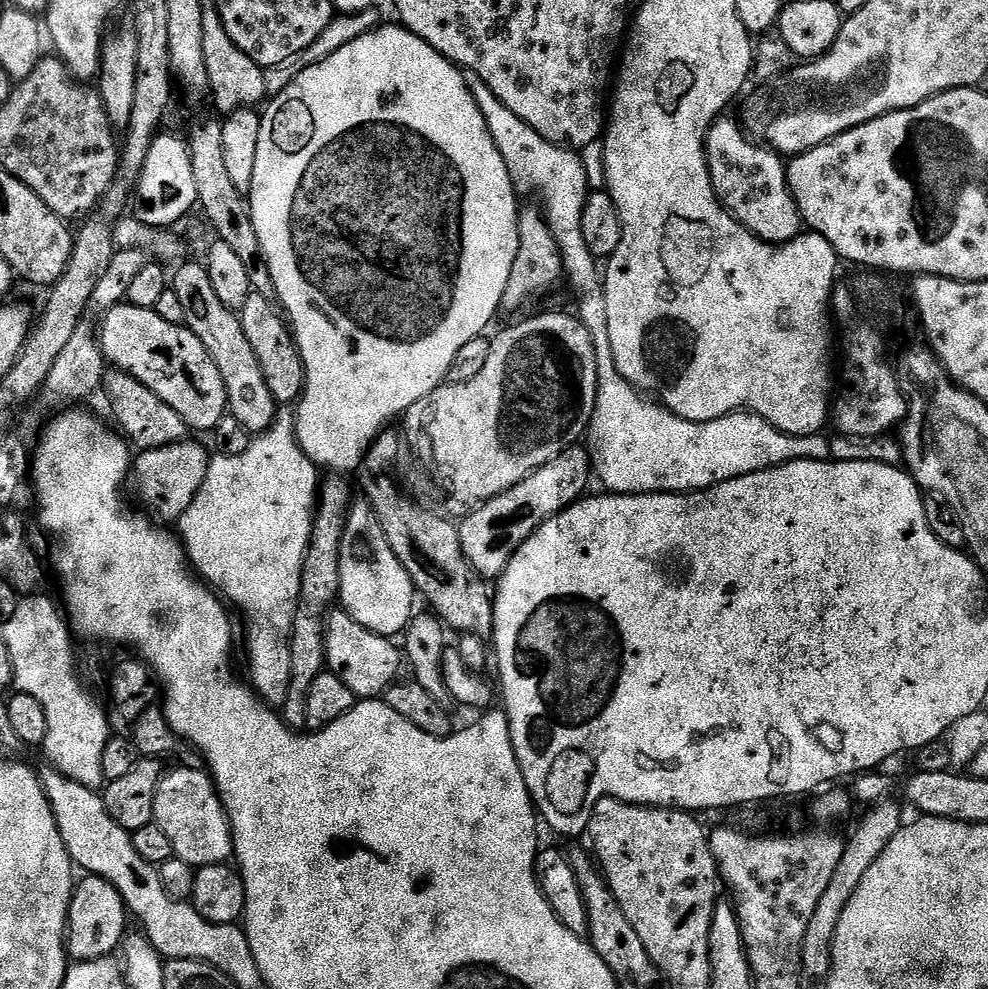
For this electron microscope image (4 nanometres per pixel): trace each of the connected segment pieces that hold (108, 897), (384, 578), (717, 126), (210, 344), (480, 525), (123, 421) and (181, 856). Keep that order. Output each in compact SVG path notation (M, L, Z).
M91 874L77 879L72 890L72 901L68 907L68 926L66 929L66 951L73 961L78 960L101 960L104 956L112 956L123 945L126 935L124 923L130 920L130 913L124 907L122 894L110 882L106 882L100 876Z
M353 503L348 525L344 527L342 534L338 600L343 611L348 612L350 618L358 622L358 626L366 626L366 630L379 636L396 638L413 618L412 607L418 601L416 585L413 584L406 566L398 562L398 554L390 550L390 542L386 542L386 530L382 530L382 522L378 522L375 514L368 514L364 520L365 505L361 504Z
M728 114L721 115L712 121L704 140L714 194L722 207L758 239L768 244L784 244L802 232L800 211L788 185L785 157L757 142L737 121L736 124Z
M203 263L175 265L176 273L170 276L170 287L182 302L182 310L186 310L184 324L206 346L210 358L214 358L214 366L218 366L218 374L222 374L222 382L226 386L228 412L246 430L253 434L267 432L276 418L278 405L270 394L270 386L266 386L266 378L262 378L262 366L258 366L258 358L254 358L254 349L246 339L246 330L242 330L239 315L233 309L222 306L214 286L210 282L210 274Z
M573 446L562 450L550 462L534 470L518 486L510 486L502 494L473 507L464 521L459 521L460 541L470 562L478 575L492 582L504 573L510 558L550 518L575 504L589 491L588 479L594 476L592 458L589 449L584 446Z
M105 371L102 396L108 399L112 416L120 423L119 431L135 447L137 444L137 449L170 446L189 435L189 426L178 414L178 410L170 410L170 406L166 406L166 402L162 402L162 398L158 398L154 390L142 386L142 382L138 382L138 378L134 378L129 372Z
M177 767L163 777L158 786L158 794L154 798L155 824L162 826L162 830L170 837L172 855L177 860L192 865L193 868L205 868L211 864L223 864L233 859L232 826L228 822L228 814L220 800L220 794L209 773L204 770L190 770Z

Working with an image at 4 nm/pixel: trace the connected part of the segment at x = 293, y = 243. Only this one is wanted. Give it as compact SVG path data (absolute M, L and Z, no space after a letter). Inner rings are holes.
M381 26L373 31L362 34L354 42L342 46L330 58L319 60L316 64L309 64L287 84L281 92L275 93L267 101L268 109L263 109L260 118L260 133L258 134L258 158L254 158L254 178L252 186L247 193L246 199L252 214L252 225L258 234L258 242L262 246L262 254L268 263L268 269L272 275L272 281L276 287L276 300L279 307L286 313L290 321L290 327L296 337L296 348L300 352L300 357L304 363L304 394L302 399L294 408L294 427L296 430L296 440L300 444L302 451L309 456L313 464L321 469L332 468L333 473L349 474L356 467L365 463L369 448L376 443L376 437L385 431L386 426L392 419L403 417L414 402L430 395L435 388L445 383L450 365L454 362L454 357L470 338L478 338L485 335L489 330L488 323L500 312L502 294L506 294L506 282L510 279L510 266L514 266L514 254L518 254L518 222L520 221L521 205L516 204L517 185L514 177L508 170L508 163L502 158L494 138L488 132L488 127L484 121L484 116L480 113L480 107L476 105L476 99L470 94L470 90L464 81L464 73L452 61L446 59L434 46L427 44L422 38L418 38L413 32L408 31L403 26L387 28Z

